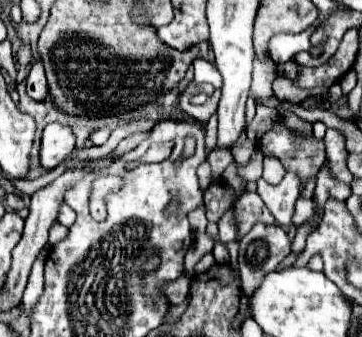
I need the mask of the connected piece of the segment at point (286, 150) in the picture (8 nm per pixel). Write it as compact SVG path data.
M277 120L273 128L259 138L257 148L263 156L281 160L287 172L295 172L301 178L301 186L305 186L307 178L313 178L325 162L323 140L317 140L315 136L301 138L281 120Z

